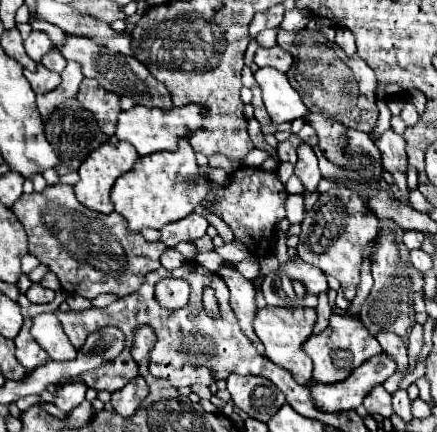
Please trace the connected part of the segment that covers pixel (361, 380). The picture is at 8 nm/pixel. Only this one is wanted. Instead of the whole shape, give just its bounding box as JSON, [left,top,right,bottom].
[308,353,396,411]

